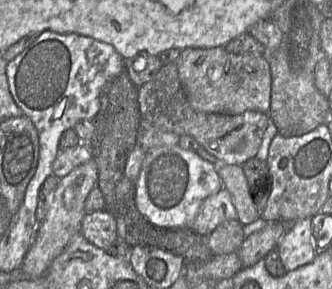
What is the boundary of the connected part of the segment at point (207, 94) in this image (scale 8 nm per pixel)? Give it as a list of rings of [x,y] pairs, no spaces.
[[[224,47],[185,48],[177,60],[177,71],[182,88],[191,107],[203,113],[239,115],[245,111],[268,114],[271,99],[271,71],[268,62],[259,54],[234,54]]]

